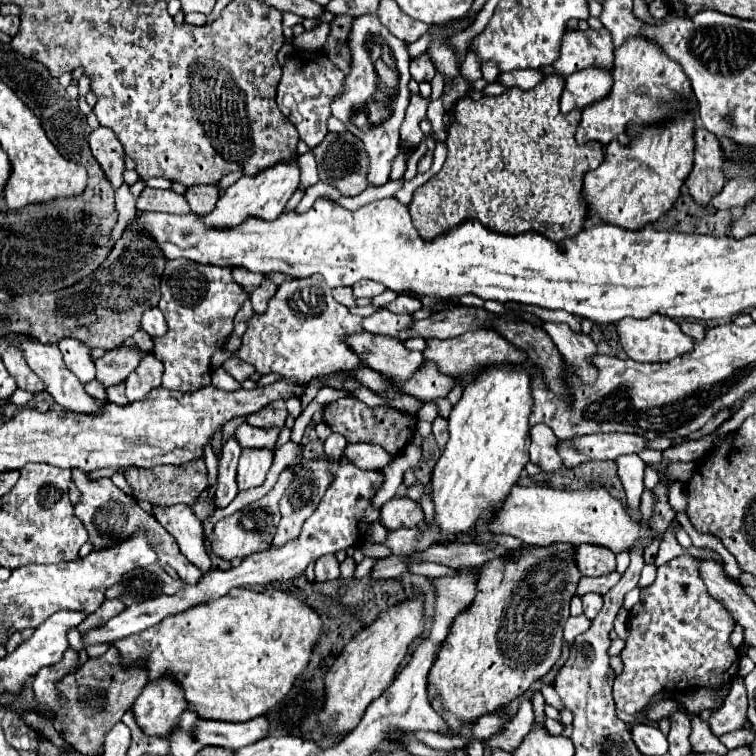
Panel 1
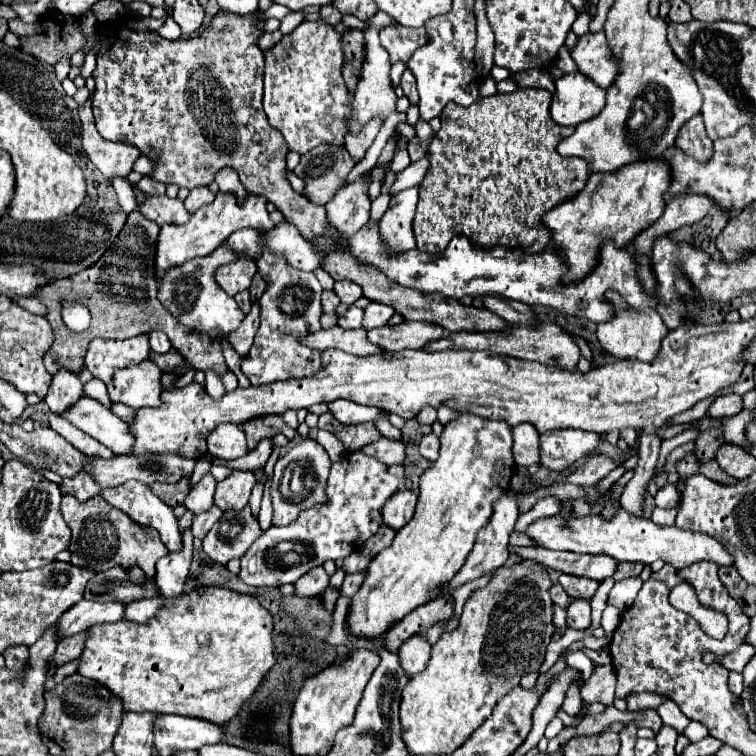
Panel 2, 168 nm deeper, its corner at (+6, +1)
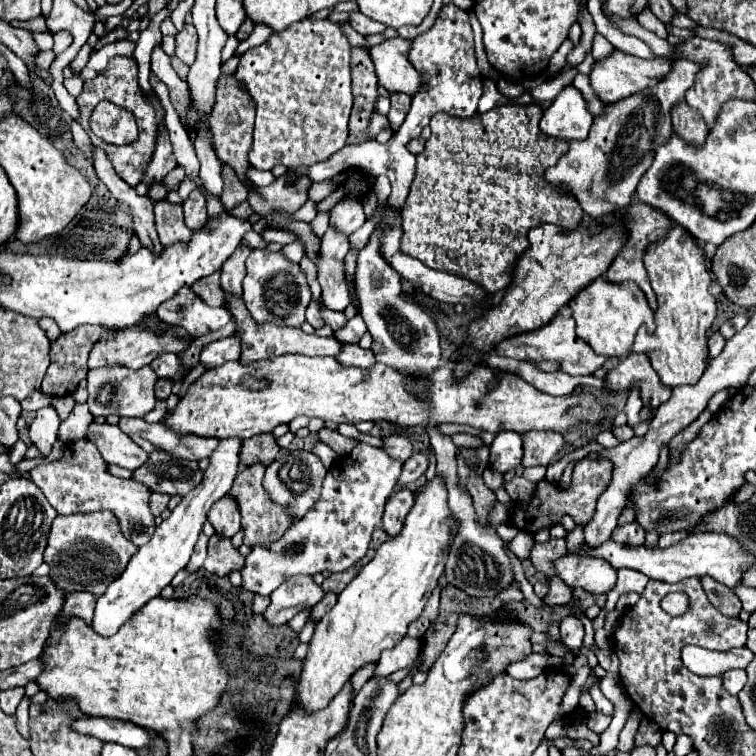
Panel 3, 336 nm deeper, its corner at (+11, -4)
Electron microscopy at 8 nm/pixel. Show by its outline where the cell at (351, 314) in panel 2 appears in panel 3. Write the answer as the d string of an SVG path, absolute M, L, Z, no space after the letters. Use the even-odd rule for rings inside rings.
M322 308L320 310L324 322L332 328L332 330L340 330L344 324L346 324L346 318L342 312L334 312L334 310L328 310L328 308Z

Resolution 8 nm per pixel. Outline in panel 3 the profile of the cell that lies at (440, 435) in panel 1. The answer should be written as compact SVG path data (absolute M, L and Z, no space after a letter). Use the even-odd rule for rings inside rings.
M416 452L410 460L404 462L402 474L400 474L396 486L402 488L402 486L406 486L406 484L410 484L410 482L416 482L416 480L426 472L426 468L428 468L428 458L426 458L424 454Z

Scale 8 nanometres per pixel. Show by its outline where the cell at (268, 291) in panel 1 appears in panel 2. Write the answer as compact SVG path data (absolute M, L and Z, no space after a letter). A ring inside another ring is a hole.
M255 301L253 307L251 307L251 311L245 315L243 323L239 325L239 329L233 331L233 333L229 333L227 339L237 349L237 353L245 355L249 351L251 343L253 343L253 337L255 337L257 329L259 329L259 303Z

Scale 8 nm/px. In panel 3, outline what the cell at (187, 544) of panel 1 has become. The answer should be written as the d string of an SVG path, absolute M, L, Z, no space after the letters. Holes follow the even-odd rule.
M86 438L68 442L64 446L64 454L60 460L40 464L38 470L30 470L30 480L36 486L40 486L50 506L62 516L78 514L78 510L110 510L120 522L120 532L136 546L142 546L152 538L154 514L148 508L150 498L148 486L136 480L124 480L112 476L108 472L108 464L100 456L94 442Z

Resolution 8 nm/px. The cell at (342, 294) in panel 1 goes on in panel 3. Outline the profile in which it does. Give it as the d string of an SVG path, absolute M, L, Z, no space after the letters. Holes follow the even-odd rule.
M310 302L310 306L308 306L308 310L306 310L306 322L308 324L312 324L314 328L322 328L324 326L324 320L322 320L322 316L320 316L320 306L318 306L318 302Z

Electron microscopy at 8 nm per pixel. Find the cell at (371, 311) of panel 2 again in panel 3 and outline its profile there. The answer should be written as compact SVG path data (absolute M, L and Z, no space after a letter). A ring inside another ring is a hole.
M356 314L352 320L348 320L348 324L344 328L334 332L334 336L340 338L340 342L344 342L344 344L356 344L364 334L366 334L366 324L360 314Z

